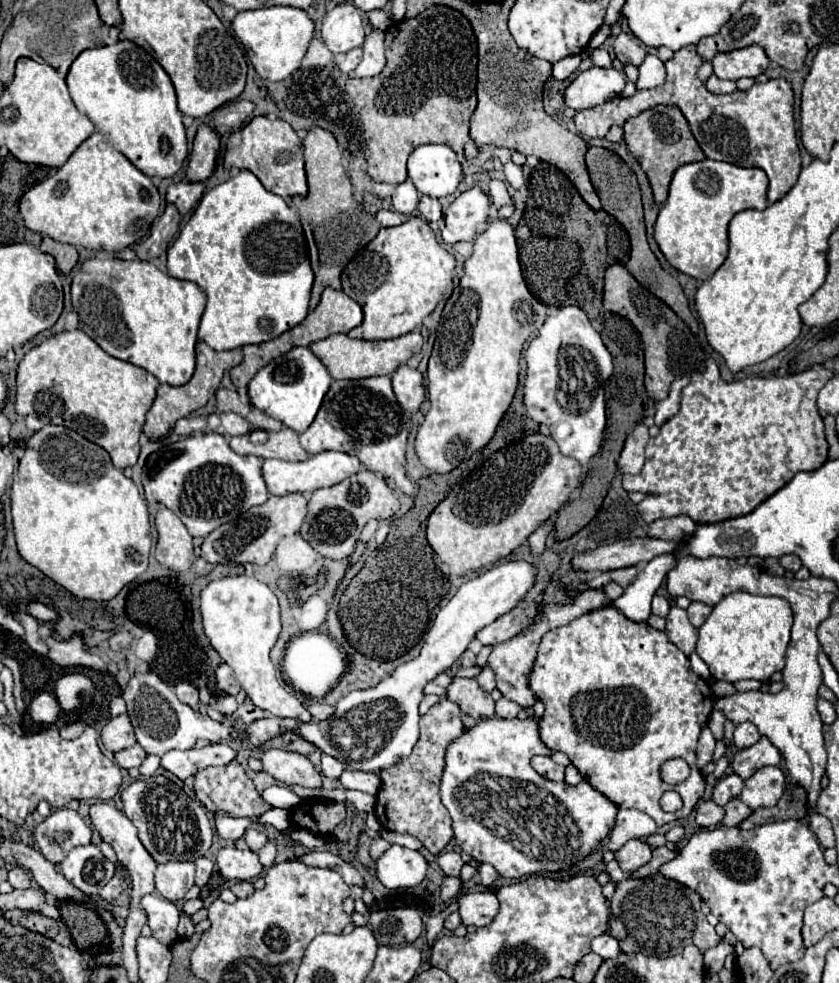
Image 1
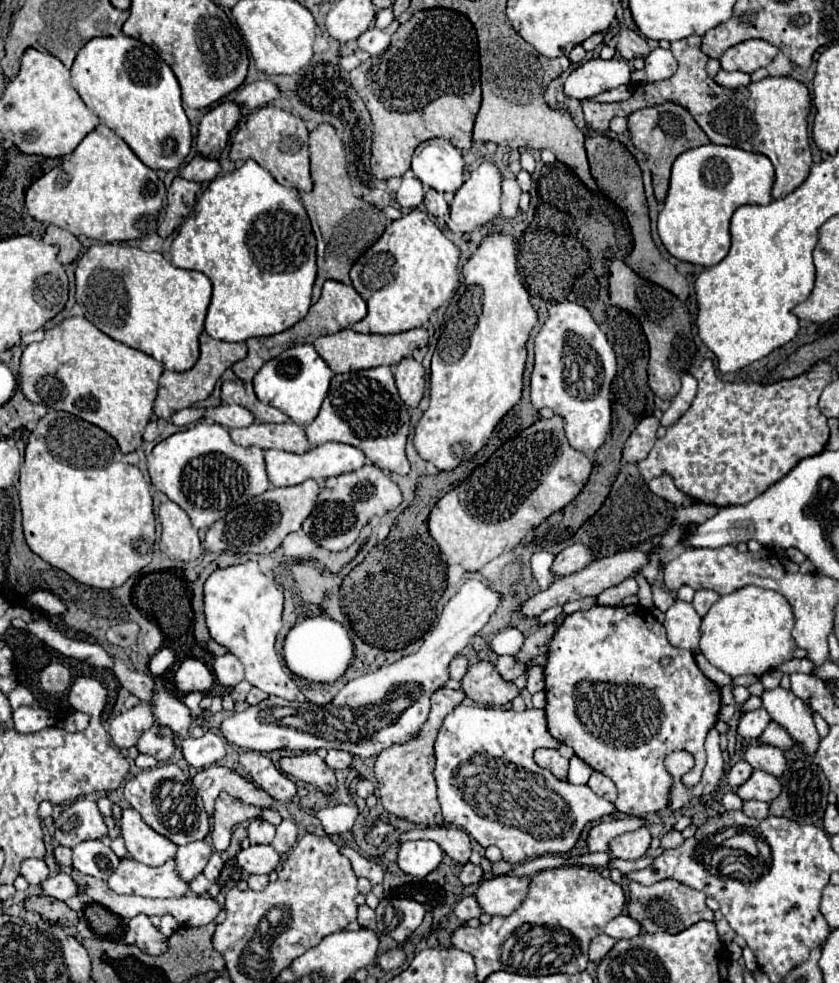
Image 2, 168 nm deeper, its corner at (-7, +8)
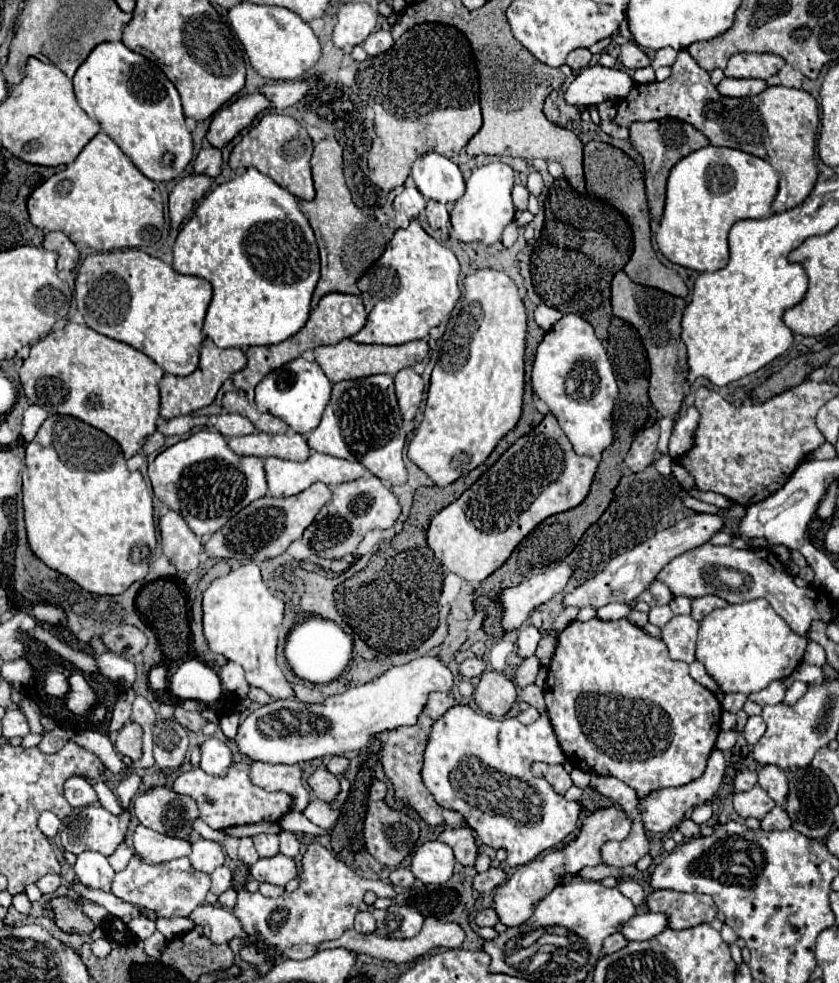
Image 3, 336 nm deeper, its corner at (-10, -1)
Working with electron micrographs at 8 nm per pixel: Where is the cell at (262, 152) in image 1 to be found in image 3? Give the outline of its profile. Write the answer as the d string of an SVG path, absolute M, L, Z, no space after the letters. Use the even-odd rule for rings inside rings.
M265 113L261 121L251 131L247 131L241 137L241 141L233 147L229 157L229 167L231 169L255 167L263 175L269 175L277 185L285 187L295 197L311 201L315 197L311 167L309 167L311 153L313 153L313 145L305 127L301 127L293 117L281 113Z

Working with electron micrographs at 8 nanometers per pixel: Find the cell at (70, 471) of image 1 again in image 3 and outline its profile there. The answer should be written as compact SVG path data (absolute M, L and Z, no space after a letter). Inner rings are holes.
M51 415L35 435L35 439L27 445L27 459L25 459L25 469L22 474L22 493L24 521L27 532L27 539L31 545L31 551L47 565L59 571L61 575L73 579L77 585L81 585L89 593L97 595L121 595L125 589L129 589L135 581L143 579L149 573L149 561L157 549L157 537L155 537L155 521L153 521L153 499L149 495L149 489L141 477L141 473L129 473L125 467L125 457L117 441L113 441L109 435L103 431L67 415Z

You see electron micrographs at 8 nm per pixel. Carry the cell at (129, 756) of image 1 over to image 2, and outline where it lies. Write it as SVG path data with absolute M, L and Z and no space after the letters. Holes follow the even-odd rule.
M154 724L150 730L146 730L142 734L142 738L138 740L136 748L142 754L150 754L150 756L156 756L160 762L166 762L166 760L170 760L170 756L176 750L174 734L172 734L170 728Z

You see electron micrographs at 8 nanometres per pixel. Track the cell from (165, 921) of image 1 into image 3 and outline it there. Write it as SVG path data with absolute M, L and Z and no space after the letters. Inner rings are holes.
M71 777L65 783L65 797L71 803L71 807L84 807L91 803L97 803L98 797L93 785L83 777Z

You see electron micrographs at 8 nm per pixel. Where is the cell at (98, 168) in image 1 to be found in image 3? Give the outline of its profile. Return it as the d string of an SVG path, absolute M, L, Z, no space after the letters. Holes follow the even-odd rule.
M103 131L85 145L73 163L69 163L63 171L57 171L41 187L35 189L29 195L27 207L31 223L41 231L63 231L73 243L85 243L95 251L147 247L161 237L163 229L163 199L157 183L147 179Z

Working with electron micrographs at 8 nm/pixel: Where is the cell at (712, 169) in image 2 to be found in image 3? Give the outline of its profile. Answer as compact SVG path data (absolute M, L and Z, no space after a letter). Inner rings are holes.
M703 147L683 157L669 175L667 203L655 235L659 251L671 261L695 271L719 271L729 261L727 233L739 219L769 217L779 175L769 161L727 147Z

